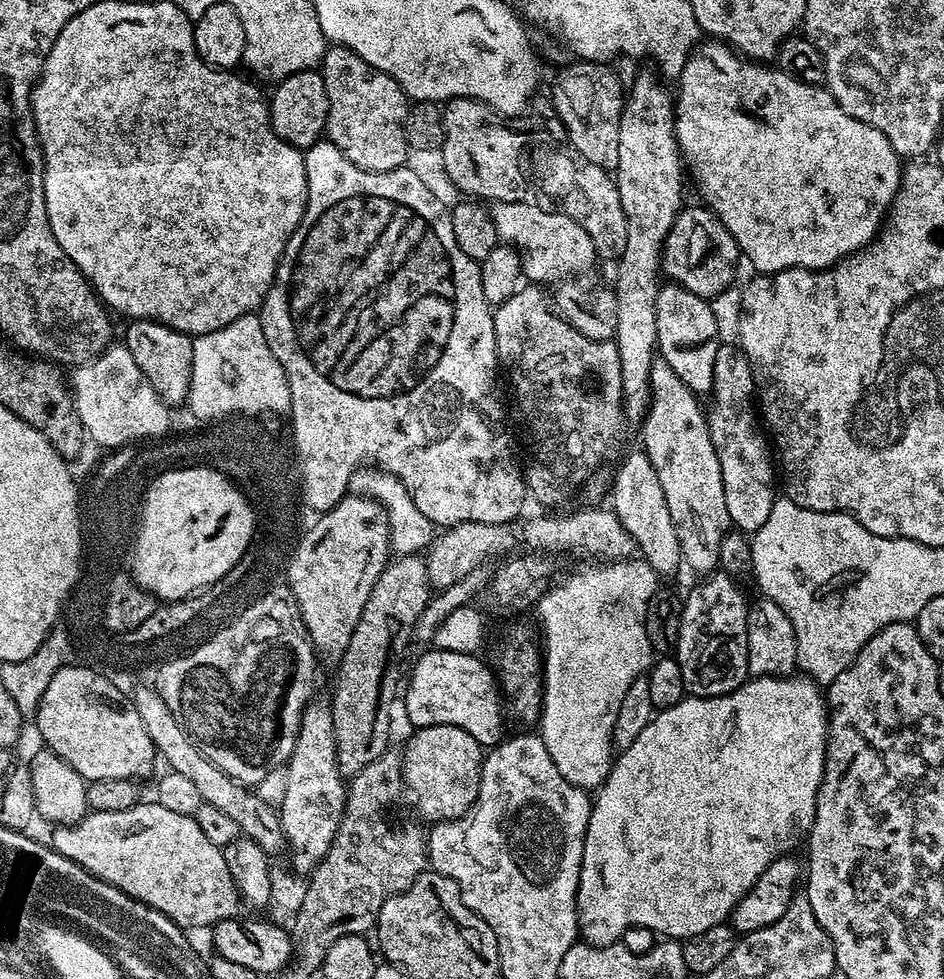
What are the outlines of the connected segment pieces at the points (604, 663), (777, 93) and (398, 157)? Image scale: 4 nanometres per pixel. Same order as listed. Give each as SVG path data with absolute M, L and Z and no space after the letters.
M643 558L627 562L612 562L607 566L592 566L585 572L576 572L561 584L553 583L534 612L540 615L542 636L542 663L544 666L544 705L538 717L538 735L543 740L558 774L575 788L599 789L610 774L614 763L612 731L618 706L630 684L647 673L654 660L650 642L646 638L646 610L650 598L658 591L655 570Z
M723 42L701 43L692 53L678 79L680 93L674 96L674 115L676 118L676 142L680 145L683 163L692 167L692 176L700 187L700 192L708 196L707 203L726 230L736 240L743 259L756 267L760 274L781 272L787 268L810 268L823 270L839 264L846 256L852 256L862 248L868 247L876 239L882 221L887 217L892 201L896 199L896 191L900 189L902 160L897 156L890 142L874 126L846 114L842 106L833 98L827 87L807 84L790 74L753 62L740 55L735 48Z
M332 46L325 51L318 65L326 86L328 99L327 139L331 140L354 166L367 172L389 172L409 163L410 149L404 133L404 123L410 98L382 70L370 66L349 48Z

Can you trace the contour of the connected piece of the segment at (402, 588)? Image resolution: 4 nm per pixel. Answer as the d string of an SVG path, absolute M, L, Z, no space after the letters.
M400 554L397 560L395 557L385 564L378 582L374 582L374 590L370 590L370 598L366 598L362 618L358 618L358 626L354 626L354 634L350 634L350 642L334 668L336 685L332 688L330 705L336 760L341 773L348 778L370 766L370 762L374 762L374 758L381 756L389 747L387 742L380 741L376 728L379 698L382 695L380 687L384 684L384 671L388 668L388 655L395 640L410 636L415 629L416 619L430 599L425 557L412 555L416 554Z

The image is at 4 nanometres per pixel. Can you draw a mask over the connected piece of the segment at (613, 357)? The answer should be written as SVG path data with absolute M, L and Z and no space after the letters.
M521 286L516 289L516 293L506 302L502 302L494 312L492 321L494 322L494 342L496 343L496 358L501 369L508 371L508 376L512 379L512 388L516 391L516 400L520 403L520 416L524 419L524 428L528 431L528 436L533 440L532 461L528 468L523 469L524 483L529 497L532 496L540 504L564 504L572 495L579 493L589 480L597 475L600 463L608 456L608 451L612 448L612 443L616 440L616 435L620 432L620 424L625 423L624 403L622 402L622 362L618 362L618 350L612 340L591 340L586 338L574 326L570 326L555 307L544 297L545 289L540 286Z

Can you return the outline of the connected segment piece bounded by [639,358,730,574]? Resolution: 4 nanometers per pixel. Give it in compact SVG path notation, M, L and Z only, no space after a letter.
M659 358L653 360L650 370L652 383L652 400L648 404L648 415L639 429L644 439L642 450L650 458L650 466L654 466L654 474L658 474L658 482L662 485L662 494L666 494L666 507L670 509L670 518L674 522L674 530L678 530L680 554L685 565L688 564L700 574L711 574L717 571L720 559L718 550L722 546L722 538L730 530L728 511L726 510L726 494L722 486L722 470L718 462L718 454L712 445L708 433L708 422L698 401L697 393L692 392L670 370L670 366Z

